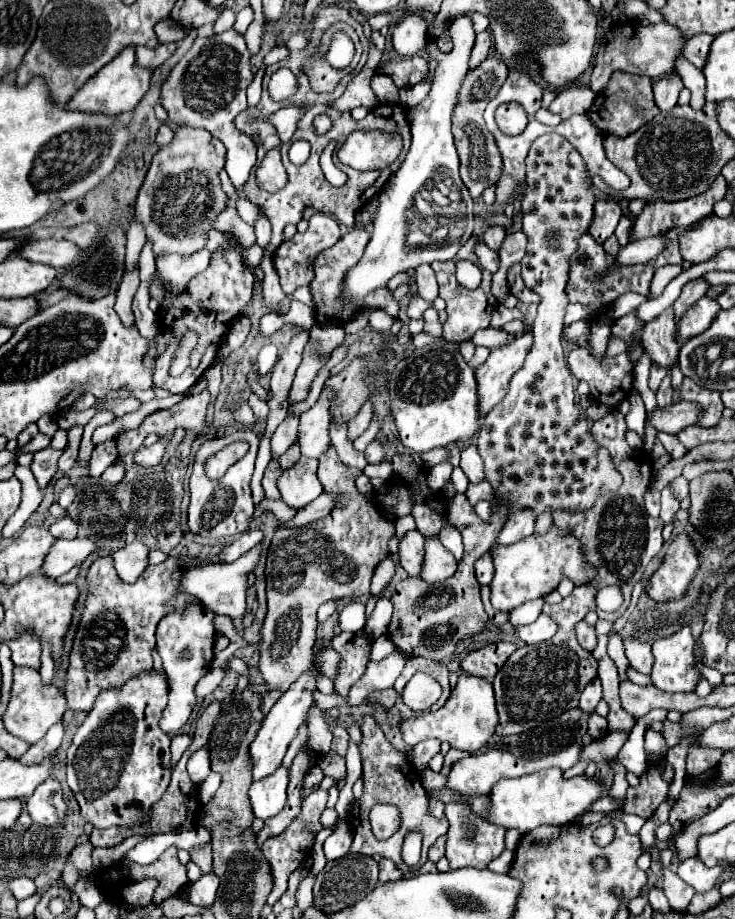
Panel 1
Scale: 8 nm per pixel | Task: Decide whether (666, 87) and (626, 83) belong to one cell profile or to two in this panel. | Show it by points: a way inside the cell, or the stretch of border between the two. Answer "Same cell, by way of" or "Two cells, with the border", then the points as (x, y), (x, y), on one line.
Two cells, with the border (653, 82), (652, 87), (654, 92), (654, 99), (657, 103), (657, 106), (660, 108), (660, 111)

